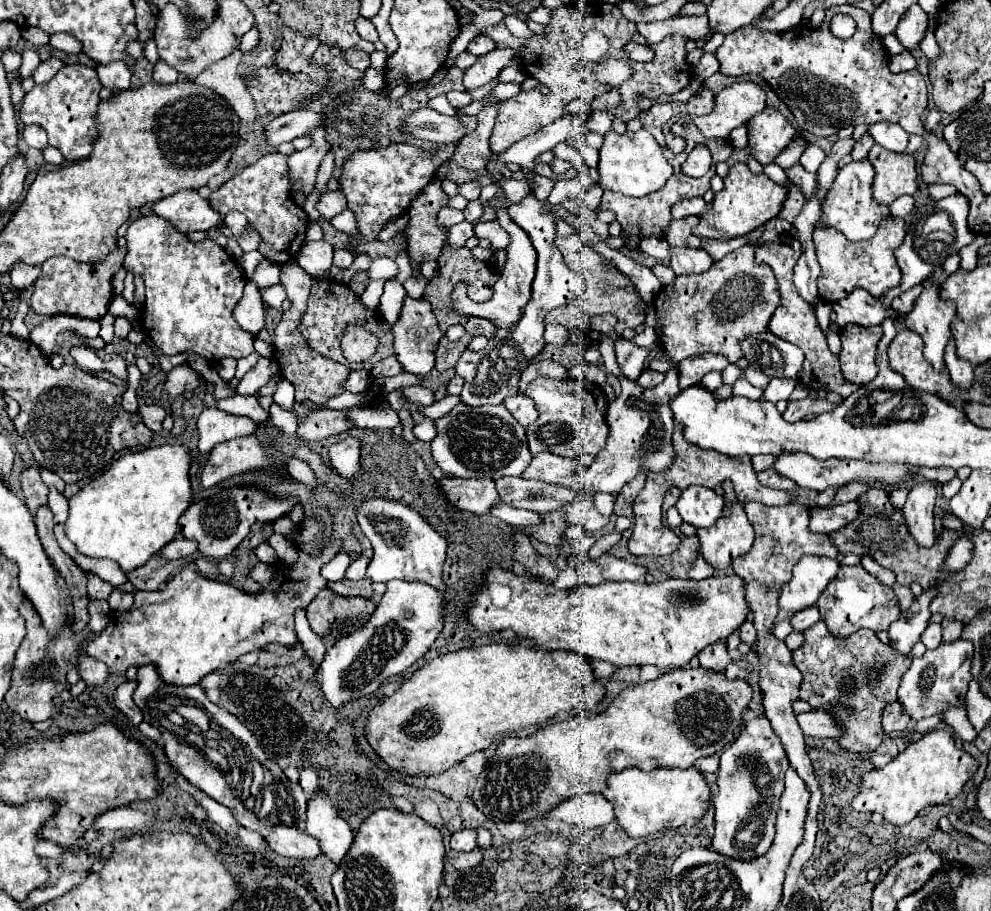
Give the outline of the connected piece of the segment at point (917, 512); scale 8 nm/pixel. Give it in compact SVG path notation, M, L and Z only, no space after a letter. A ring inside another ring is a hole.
M924 480L912 486L908 500L904 504L904 518L910 534L918 540L920 546L934 544L934 502L936 502L938 484Z

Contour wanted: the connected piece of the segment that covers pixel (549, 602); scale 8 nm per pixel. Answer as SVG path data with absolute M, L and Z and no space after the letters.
M492 568L484 582L486 586L474 596L468 618L478 630L506 630L512 628L522 638L534 638L542 650L574 650L588 658L598 658L614 666L642 666L682 668L692 656L700 654L712 642L726 642L738 630L750 612L746 602L746 586L740 576L712 576L706 580L670 578L658 584L640 582L602 582L598 586L578 584L570 590L556 590L552 584L536 582L534 578L520 578L502 568Z

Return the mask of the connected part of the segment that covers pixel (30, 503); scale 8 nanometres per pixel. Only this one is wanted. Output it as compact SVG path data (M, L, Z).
M30 468L22 472L20 482L22 482L22 492L26 496L26 506L30 508L30 512L36 512L38 506L46 504L48 486L40 480L40 468Z

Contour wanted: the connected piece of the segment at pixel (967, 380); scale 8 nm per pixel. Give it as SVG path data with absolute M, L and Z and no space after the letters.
M950 342L950 346L946 348L946 366L948 366L948 374L954 386L958 386L958 390L968 392L972 388L974 382L974 366L970 362L964 362L956 356L954 352L954 342Z

